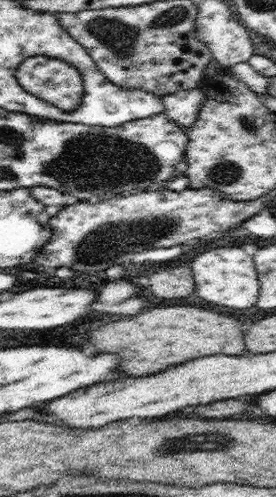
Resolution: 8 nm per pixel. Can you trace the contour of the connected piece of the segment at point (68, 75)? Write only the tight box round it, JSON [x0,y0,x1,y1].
[16,56,84,111]

